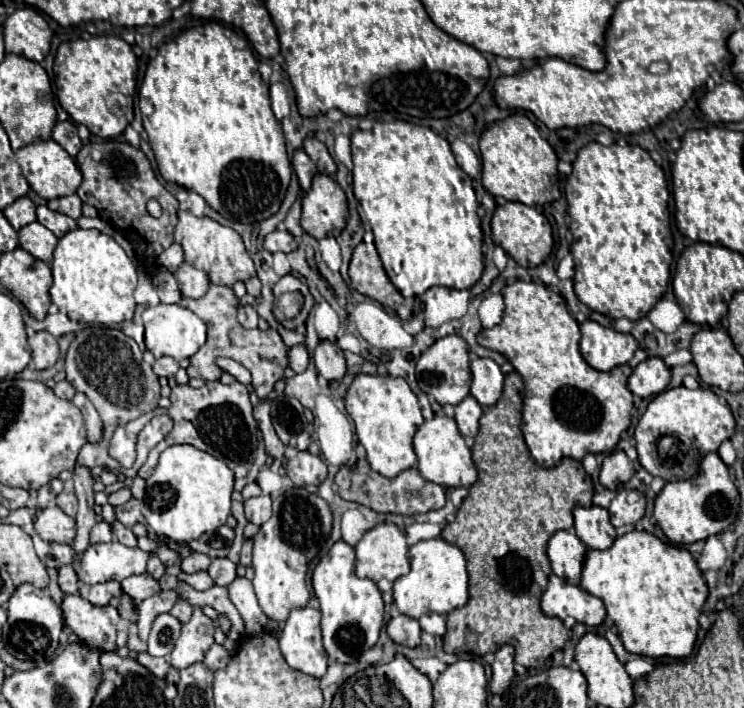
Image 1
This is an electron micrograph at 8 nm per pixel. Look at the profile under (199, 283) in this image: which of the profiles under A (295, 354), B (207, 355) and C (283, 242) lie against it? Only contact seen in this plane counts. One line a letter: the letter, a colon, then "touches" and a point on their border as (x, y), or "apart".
A: apart
B: touches (198, 297)
C: apart

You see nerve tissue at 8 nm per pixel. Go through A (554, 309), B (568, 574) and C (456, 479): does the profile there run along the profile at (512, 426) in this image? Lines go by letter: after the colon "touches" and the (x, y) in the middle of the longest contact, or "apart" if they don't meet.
A: touches (523, 436)
B: touches (547, 544)
C: touches (475, 468)

